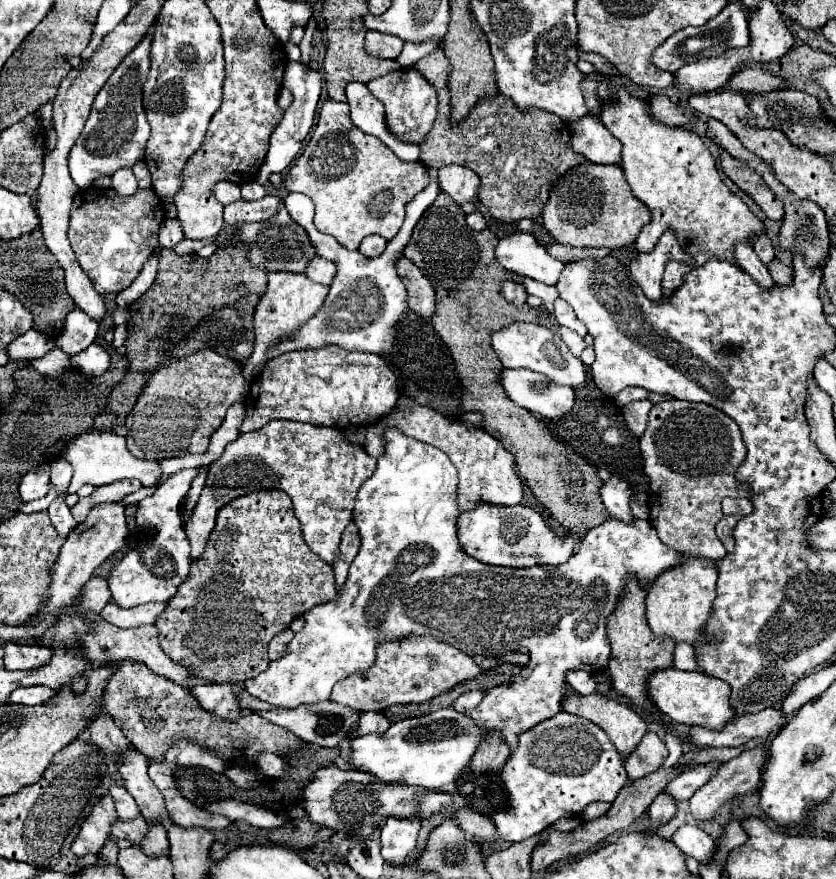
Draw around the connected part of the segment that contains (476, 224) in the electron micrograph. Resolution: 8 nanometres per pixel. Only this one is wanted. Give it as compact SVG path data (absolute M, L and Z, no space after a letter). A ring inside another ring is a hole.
M480 212L468 214L468 216L466 216L466 224L468 224L472 230L476 230L476 232L482 232L482 230L486 228L486 220L484 220L484 216L482 216Z

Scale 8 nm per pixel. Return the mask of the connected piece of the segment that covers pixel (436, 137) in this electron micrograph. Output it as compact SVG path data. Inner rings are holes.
M442 50L422 58L416 66L414 66L438 92L438 116L434 120L434 126L430 130L430 138L426 138L420 144L420 160L426 166L434 166L434 168L444 168L448 164L462 164L472 168L478 176L480 176L480 202L488 208L490 216L494 220L500 222L516 222L522 218L540 218L542 208L546 206L546 200L550 198L550 190L552 186L576 164L586 162L584 156L576 154L570 148L570 130L568 124L562 122L558 116L544 112L544 110L534 110L530 108L530 112L520 112L516 110L516 106L504 98L502 94L496 94L492 100L482 100L476 104L476 108L470 112L470 116L452 126L450 124L450 92L448 92L448 72L450 72L450 62L444 56Z

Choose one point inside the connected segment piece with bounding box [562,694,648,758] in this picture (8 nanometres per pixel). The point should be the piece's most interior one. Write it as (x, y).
(625, 728)

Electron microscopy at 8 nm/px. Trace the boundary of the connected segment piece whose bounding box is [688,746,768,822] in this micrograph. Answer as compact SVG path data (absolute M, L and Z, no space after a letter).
M758 746L754 750L744 750L740 756L732 758L730 762L720 764L718 772L706 782L706 786L698 788L698 792L688 800L692 818L696 818L698 822L710 822L714 818L714 814L718 812L718 808L724 802L728 802L730 798L744 794L744 792L758 790L760 788L760 768L762 768L762 764L766 764L766 758L768 758L768 750L764 746Z

